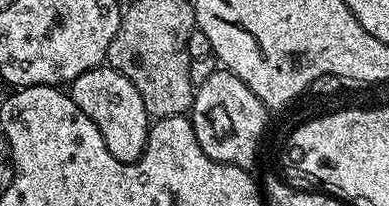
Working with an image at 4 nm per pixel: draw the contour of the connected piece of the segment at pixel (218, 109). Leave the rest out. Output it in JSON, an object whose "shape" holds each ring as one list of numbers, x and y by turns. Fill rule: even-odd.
{"shape":[[218,71,194,90,189,120,197,135,197,143,201,143,201,151,205,151,209,159,250,170,267,129,267,113,268,106,257,99,237,75]]}

